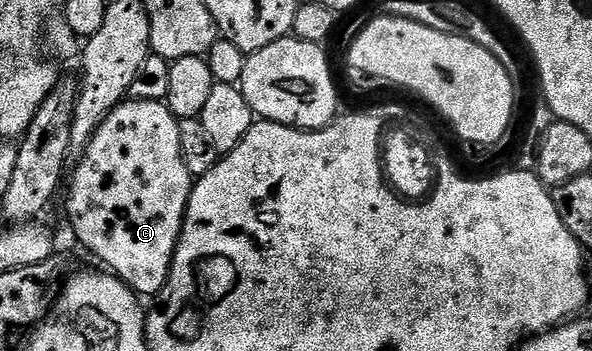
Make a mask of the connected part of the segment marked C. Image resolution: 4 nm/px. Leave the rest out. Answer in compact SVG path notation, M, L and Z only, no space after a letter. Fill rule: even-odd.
M127 99L112 110L112 114L108 114L108 118L104 118L104 122L100 126L100 130L96 130L96 134L92 138L92 142L88 142L86 151L77 157L78 165L74 168L74 174L69 175L68 187L66 192L66 216L70 219L70 228L74 231L74 236L95 256L98 260L103 260L105 267L109 269L113 275L119 280L125 282L133 292L137 292L139 297L149 298L157 297L158 293L166 284L166 279L170 277L170 267L174 261L174 251L178 245L178 239L182 233L182 223L186 217L186 207L188 206L188 198L192 187L192 178L188 174L188 166L184 166L184 158L180 150L180 126L178 125L178 117L173 116L166 107L165 103L157 100L135 100Z

